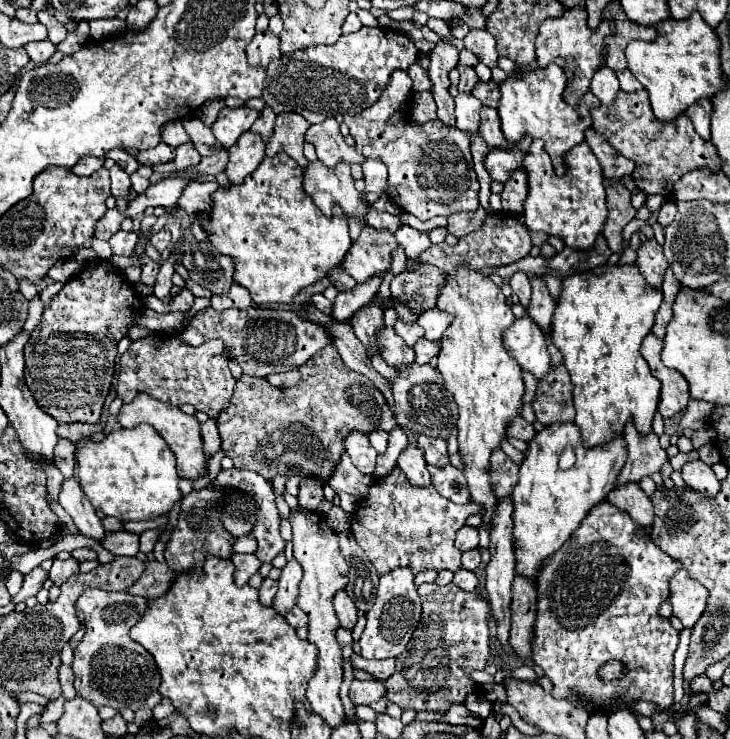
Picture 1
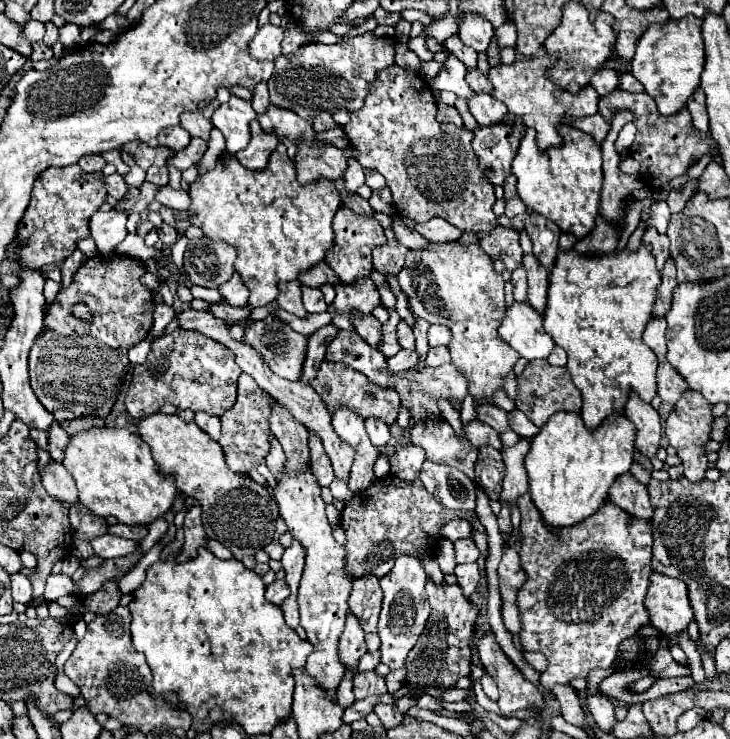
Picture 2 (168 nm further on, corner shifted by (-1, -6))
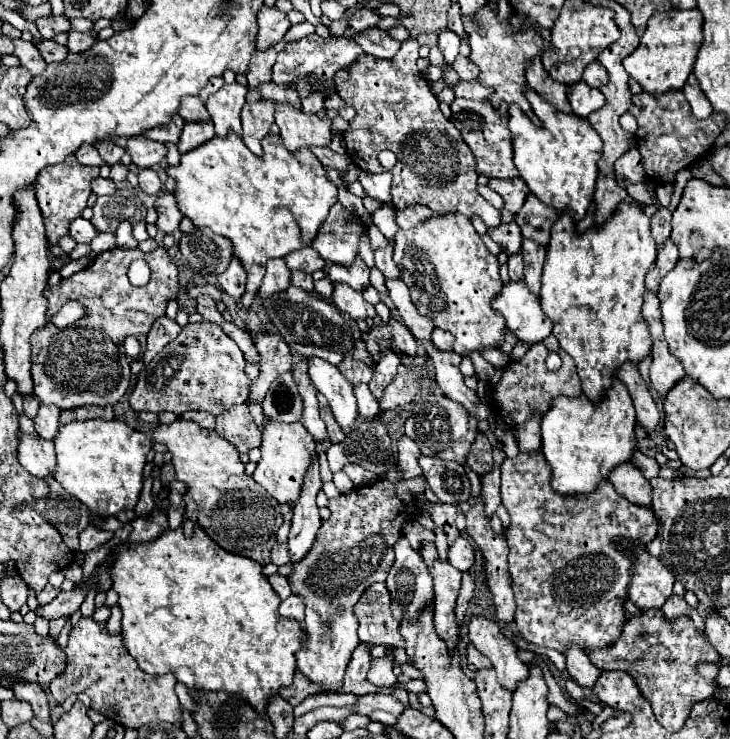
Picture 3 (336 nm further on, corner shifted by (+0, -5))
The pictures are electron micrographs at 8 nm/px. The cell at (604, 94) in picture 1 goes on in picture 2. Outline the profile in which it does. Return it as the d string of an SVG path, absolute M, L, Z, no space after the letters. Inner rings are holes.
M602 66L590 80L590 86L600 94L600 96L608 96L612 90L618 88L618 74L614 68L610 66Z

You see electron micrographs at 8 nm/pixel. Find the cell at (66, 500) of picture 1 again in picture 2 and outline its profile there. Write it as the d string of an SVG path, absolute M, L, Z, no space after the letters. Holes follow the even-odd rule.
M50 460L46 464L46 468L40 470L40 478L42 478L42 486L48 490L50 496L54 496L66 504L78 502L76 484L74 484L72 476L68 474L68 470L60 462Z

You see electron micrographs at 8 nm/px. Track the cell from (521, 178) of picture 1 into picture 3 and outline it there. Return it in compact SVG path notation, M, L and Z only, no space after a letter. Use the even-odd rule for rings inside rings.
M513 177L513 179L489 179L489 187L503 197L505 209L509 209L511 213L517 213L521 209L521 205L525 203L525 197L529 195L527 185L523 183L521 177Z

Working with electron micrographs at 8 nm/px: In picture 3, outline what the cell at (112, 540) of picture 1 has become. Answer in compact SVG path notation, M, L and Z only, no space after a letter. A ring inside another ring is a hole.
M87 527L81 535L81 551L83 553L89 553L89 551L95 551L99 547L103 547L107 541L113 539L113 533L111 531L103 531L103 529L95 529L95 527Z

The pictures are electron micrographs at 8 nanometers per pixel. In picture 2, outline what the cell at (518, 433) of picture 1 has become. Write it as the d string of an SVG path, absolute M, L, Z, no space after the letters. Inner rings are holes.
M480 404L480 408L476 408L476 420L492 426L496 432L508 430L508 412L492 404Z

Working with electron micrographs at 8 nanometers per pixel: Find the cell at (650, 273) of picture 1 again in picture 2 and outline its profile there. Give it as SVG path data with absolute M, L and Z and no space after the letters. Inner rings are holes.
M648 228L642 240L652 246L652 254L656 258L656 268L662 270L664 262L670 258L670 252L668 252L668 236L666 234L658 234L656 228Z

